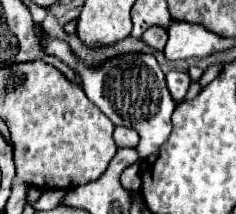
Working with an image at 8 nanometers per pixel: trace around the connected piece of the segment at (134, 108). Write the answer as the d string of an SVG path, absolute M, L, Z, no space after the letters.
M38 25L34 27L34 31L40 41L42 51L46 55L60 59L76 75L80 75L80 81L82 81L82 87L84 87L84 93L88 95L88 99L114 125L124 125L124 127L132 127L138 131L140 143L138 143L136 151L138 151L140 159L148 159L148 155L152 155L160 149L160 145L170 135L170 129L172 129L170 117L172 117L172 111L176 109L176 103L168 95L164 73L152 53L124 53L124 55L116 55L116 57L104 61L102 65L90 67L74 55L74 51L70 49L70 45L66 41L40 31Z

